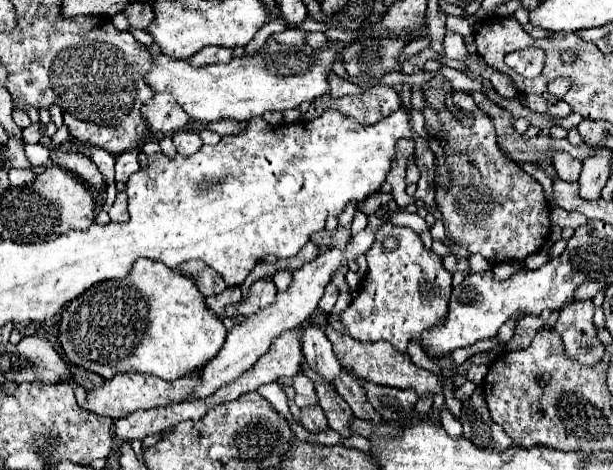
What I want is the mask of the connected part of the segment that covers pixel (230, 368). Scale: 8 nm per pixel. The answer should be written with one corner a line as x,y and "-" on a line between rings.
366,227
364,231
356,233
350,237
348,245
344,249
326,249
318,255
316,261
310,261
308,265
296,269
292,273
292,285
286,289
286,291
280,291
276,295
276,301
274,305
270,305
270,309
262,309
262,313
254,315
254,317
248,317
244,323
236,325
228,337
226,337
226,343
222,345
220,353
206,365
206,369
202,369
202,377
200,377
200,387
198,387
198,393
196,397
208,397
210,393
214,393
218,387
234,381
236,377
240,377
246,369
250,369
258,357
262,357
270,343
274,341
274,337
282,335
284,331
290,331
294,327
300,327
310,315
312,311
318,307
318,301
322,299
324,295
324,287
330,283
332,275
340,269
340,265
346,261
356,261
360,255
364,255
372,245
374,245
374,239
376,239
376,231
378,229
372,229
372,227

